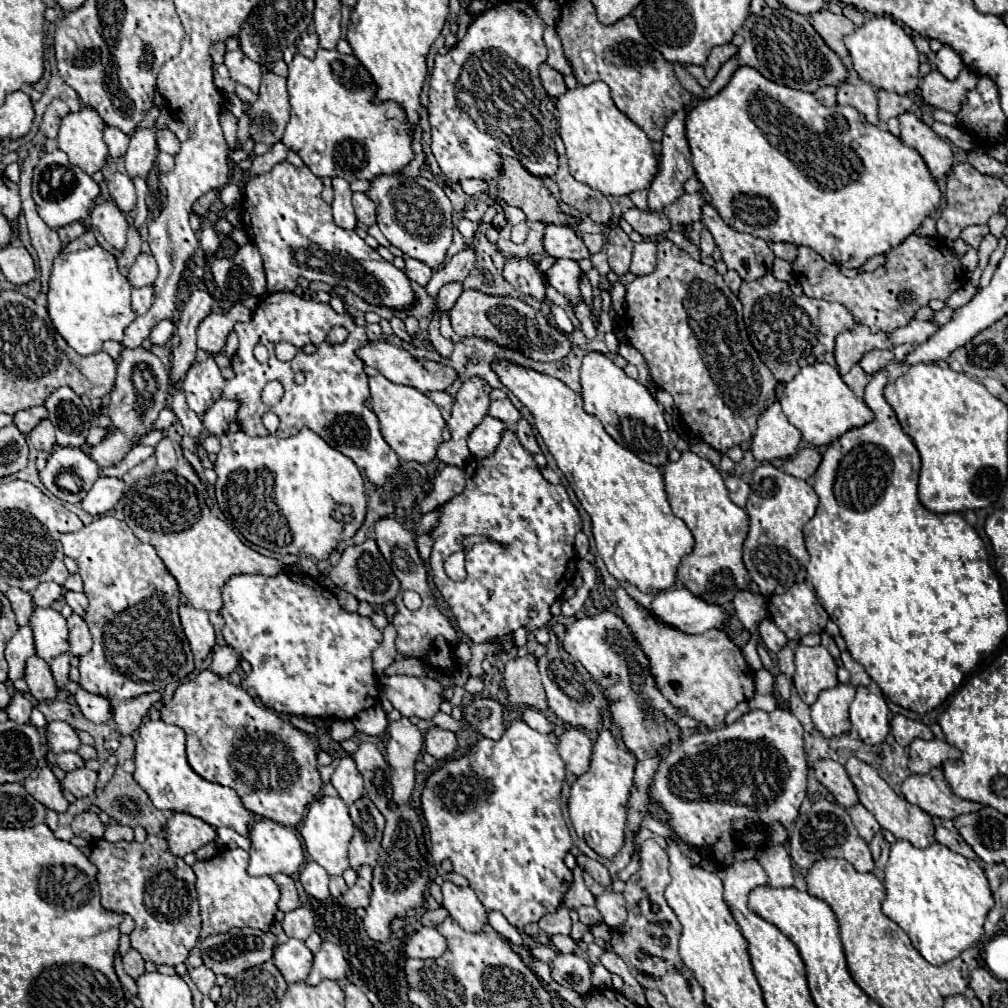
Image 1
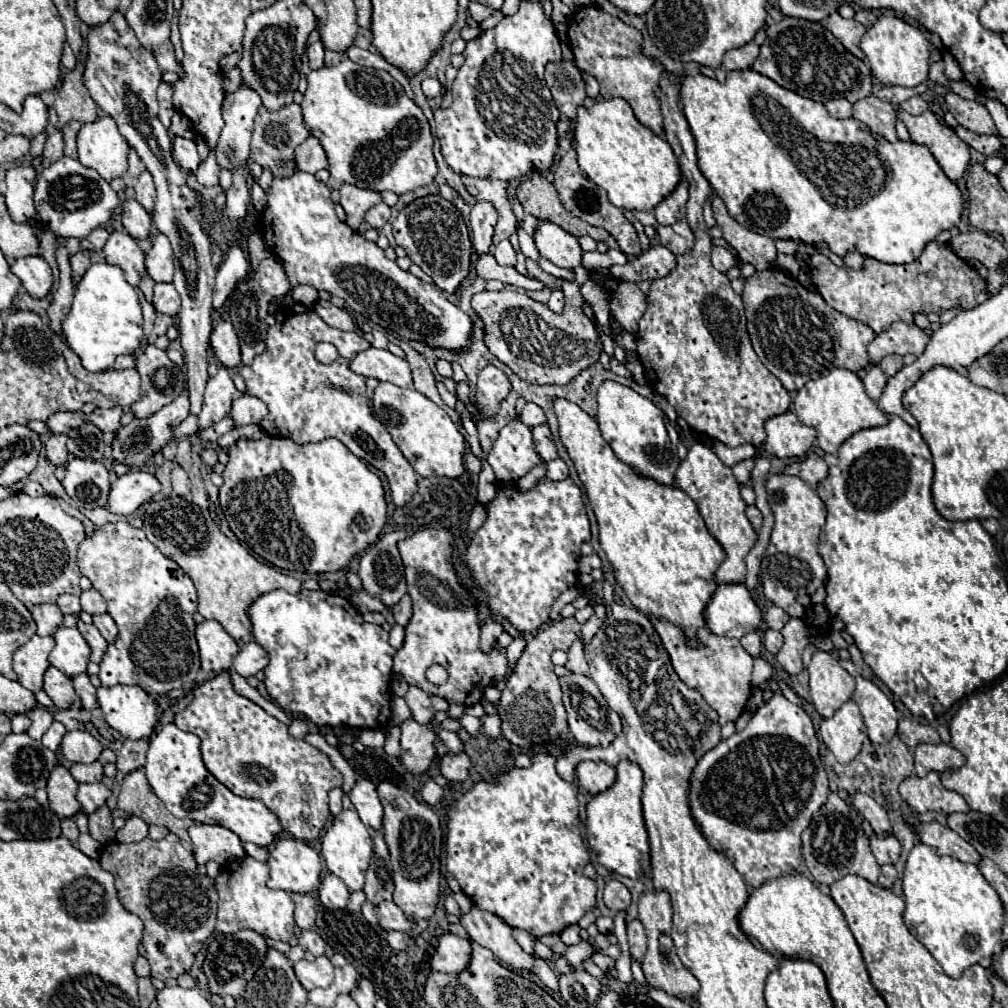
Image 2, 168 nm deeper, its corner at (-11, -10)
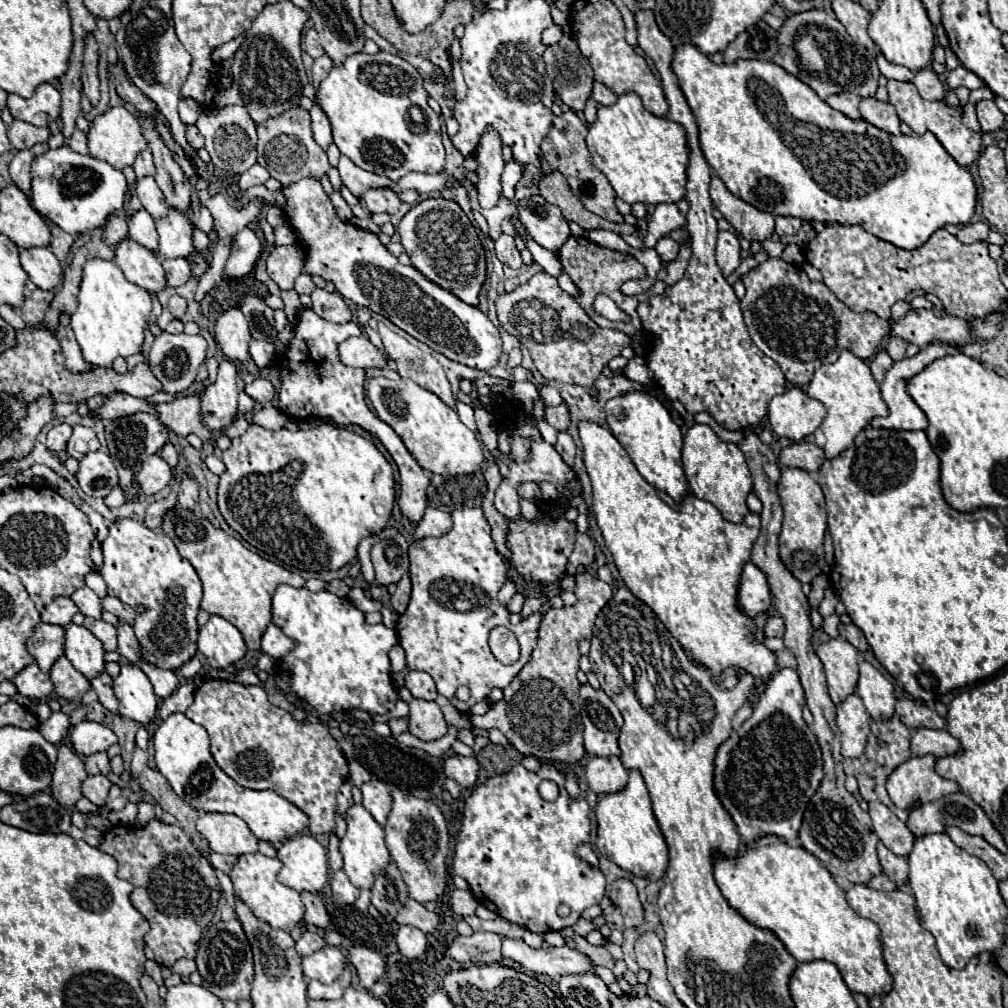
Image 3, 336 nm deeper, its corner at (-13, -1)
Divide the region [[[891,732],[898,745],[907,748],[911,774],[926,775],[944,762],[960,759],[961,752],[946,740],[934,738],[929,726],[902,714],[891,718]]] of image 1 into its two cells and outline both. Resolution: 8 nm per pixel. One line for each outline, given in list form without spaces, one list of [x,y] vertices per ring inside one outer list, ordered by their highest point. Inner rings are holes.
[[[897,714],[891,718],[890,727],[890,734],[894,736],[898,745],[905,748],[908,748],[914,739],[929,741],[934,738],[929,726],[924,725],[923,722],[906,718],[902,714]]]
[[[933,738],[929,741],[925,741],[925,739],[914,739],[908,746],[907,752],[909,756],[909,770],[911,774],[915,775],[926,775],[932,768],[941,767],[944,762],[960,759],[961,756],[961,752],[957,747],[953,747],[946,740],[938,738]]]

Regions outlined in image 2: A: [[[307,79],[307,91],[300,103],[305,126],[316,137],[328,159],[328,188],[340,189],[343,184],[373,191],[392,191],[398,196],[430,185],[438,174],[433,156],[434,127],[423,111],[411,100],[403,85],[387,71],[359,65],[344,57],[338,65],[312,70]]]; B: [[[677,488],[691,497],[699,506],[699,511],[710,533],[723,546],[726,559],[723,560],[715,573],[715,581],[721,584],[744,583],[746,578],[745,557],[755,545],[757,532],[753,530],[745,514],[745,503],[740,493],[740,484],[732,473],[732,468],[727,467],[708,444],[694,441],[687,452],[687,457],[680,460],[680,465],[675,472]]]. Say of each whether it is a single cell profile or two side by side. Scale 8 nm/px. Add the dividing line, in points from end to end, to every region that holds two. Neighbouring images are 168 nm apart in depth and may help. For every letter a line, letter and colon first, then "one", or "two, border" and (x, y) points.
A: one
B: one

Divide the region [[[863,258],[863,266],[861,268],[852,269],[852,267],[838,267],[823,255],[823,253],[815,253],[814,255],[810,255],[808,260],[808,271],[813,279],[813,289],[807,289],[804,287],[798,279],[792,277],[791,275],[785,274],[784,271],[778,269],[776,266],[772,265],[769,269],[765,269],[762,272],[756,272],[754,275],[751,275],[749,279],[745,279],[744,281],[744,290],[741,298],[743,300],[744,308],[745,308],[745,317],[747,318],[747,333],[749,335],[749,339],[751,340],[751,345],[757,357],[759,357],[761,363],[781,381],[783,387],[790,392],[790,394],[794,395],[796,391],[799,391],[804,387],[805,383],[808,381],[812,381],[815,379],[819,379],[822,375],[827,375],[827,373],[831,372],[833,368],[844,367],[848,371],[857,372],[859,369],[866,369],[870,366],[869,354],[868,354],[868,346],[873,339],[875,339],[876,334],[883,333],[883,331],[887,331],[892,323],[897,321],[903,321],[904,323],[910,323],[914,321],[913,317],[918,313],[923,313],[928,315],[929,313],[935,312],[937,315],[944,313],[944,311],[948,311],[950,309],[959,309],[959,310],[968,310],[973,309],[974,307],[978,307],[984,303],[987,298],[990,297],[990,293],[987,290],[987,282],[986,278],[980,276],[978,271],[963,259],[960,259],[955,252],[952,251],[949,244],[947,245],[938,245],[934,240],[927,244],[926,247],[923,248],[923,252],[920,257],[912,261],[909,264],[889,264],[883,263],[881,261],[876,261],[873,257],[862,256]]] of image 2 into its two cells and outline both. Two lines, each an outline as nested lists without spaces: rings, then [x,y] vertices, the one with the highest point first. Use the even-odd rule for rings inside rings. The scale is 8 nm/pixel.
[[[934,240],[923,248],[920,257],[909,264],[889,264],[876,261],[873,257],[862,256],[863,266],[861,268],[852,269],[852,267],[838,267],[823,255],[823,253],[815,253],[810,255],[808,260],[808,271],[813,279],[813,289],[821,294],[827,305],[833,307],[840,313],[844,313],[851,319],[856,319],[865,323],[873,329],[875,334],[887,331],[892,323],[903,321],[910,323],[914,321],[913,317],[918,313],[928,315],[935,312],[937,315],[944,313],[950,309],[968,310],[978,307],[990,297],[987,290],[986,278],[980,276],[978,271],[963,259],[960,259],[955,252],[952,251],[949,244],[938,245]]]
[[[772,265],[769,269],[756,272],[745,279],[741,295],[747,318],[747,333],[755,354],[792,395],[808,381],[827,375],[833,368],[844,367],[853,372],[868,368],[871,365],[868,346],[876,337],[871,327],[833,309],[816,289],[807,289],[797,280]]]

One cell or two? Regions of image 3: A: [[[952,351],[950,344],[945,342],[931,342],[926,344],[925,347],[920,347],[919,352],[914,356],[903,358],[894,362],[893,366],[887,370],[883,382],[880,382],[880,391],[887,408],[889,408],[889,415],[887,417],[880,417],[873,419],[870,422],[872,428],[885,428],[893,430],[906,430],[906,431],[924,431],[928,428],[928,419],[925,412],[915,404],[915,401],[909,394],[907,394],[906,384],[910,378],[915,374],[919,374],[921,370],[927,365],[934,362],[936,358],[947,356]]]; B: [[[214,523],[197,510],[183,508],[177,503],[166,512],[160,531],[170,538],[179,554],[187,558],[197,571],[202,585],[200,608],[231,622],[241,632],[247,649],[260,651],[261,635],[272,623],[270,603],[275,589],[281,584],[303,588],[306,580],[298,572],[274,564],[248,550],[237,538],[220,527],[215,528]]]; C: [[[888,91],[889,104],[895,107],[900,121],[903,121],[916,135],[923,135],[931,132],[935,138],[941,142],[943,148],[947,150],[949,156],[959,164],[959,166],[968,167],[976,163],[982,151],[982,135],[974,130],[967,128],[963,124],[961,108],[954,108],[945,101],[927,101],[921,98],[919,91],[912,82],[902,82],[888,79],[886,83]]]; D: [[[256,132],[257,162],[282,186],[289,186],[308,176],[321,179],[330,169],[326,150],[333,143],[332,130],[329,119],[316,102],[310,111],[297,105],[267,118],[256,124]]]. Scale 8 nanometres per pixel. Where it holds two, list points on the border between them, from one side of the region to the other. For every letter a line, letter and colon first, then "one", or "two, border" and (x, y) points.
A: one
B: one
C: one
D: two, border (310, 111), (312, 138), (325, 151)

